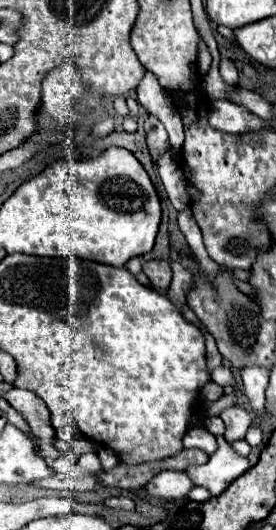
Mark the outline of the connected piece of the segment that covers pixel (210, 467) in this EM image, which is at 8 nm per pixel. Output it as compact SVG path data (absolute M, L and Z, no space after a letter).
M223 436L217 438L217 444L218 449L210 455L204 465L186 467L190 481L194 485L206 487L212 495L220 495L234 479L238 479L252 467L246 457L240 457L232 451Z

